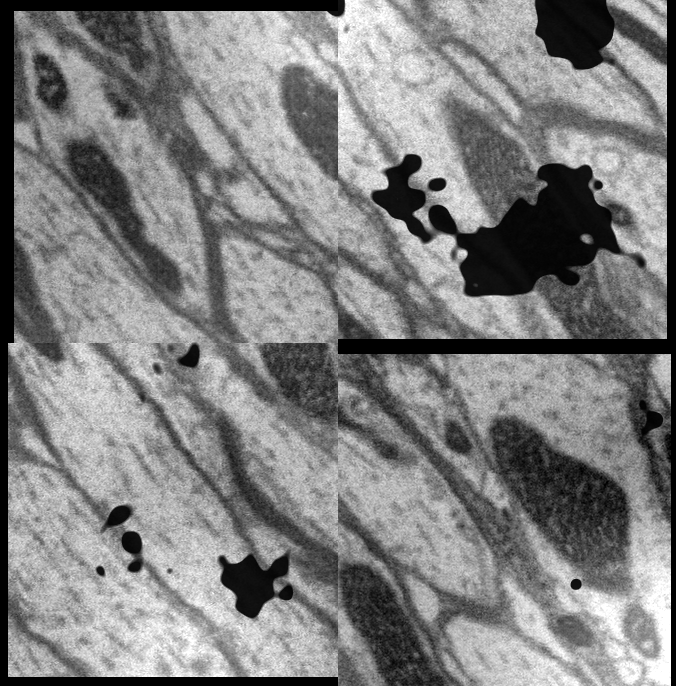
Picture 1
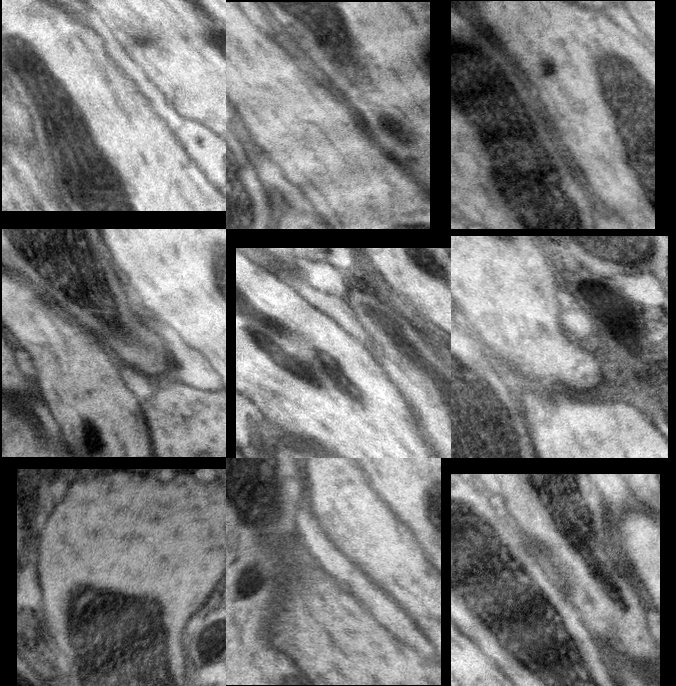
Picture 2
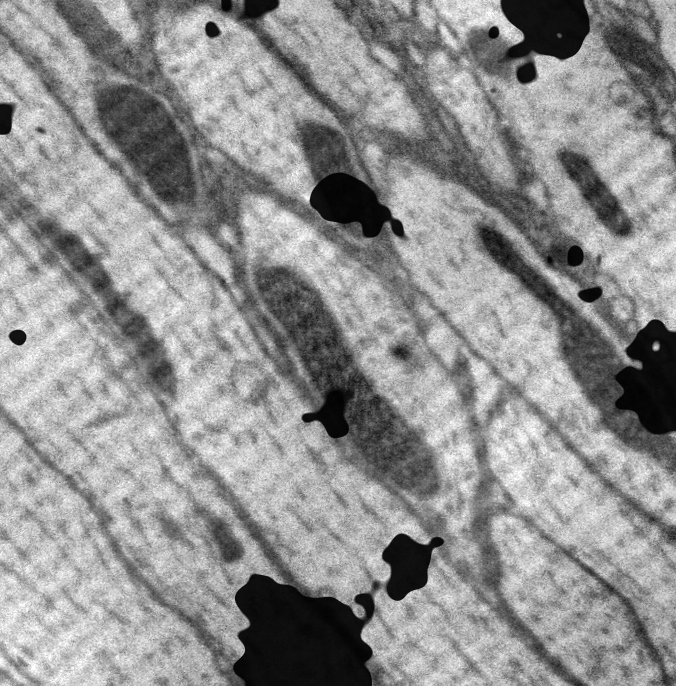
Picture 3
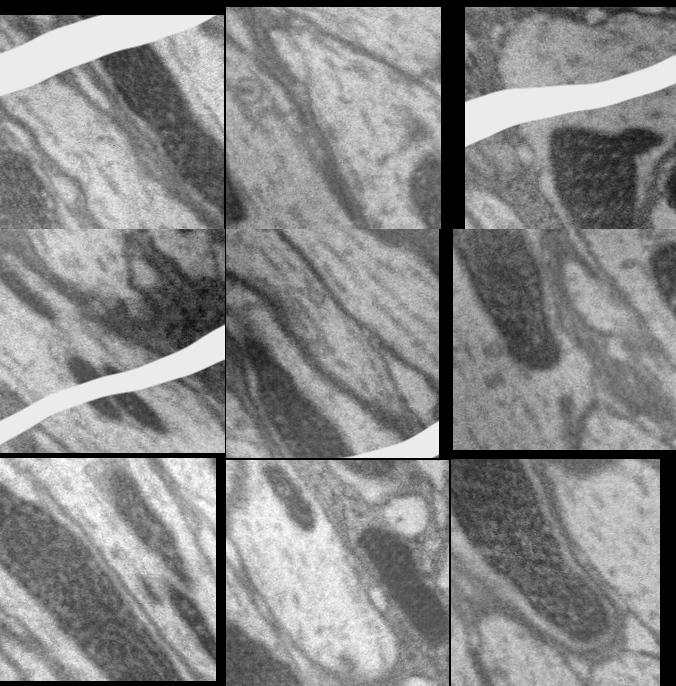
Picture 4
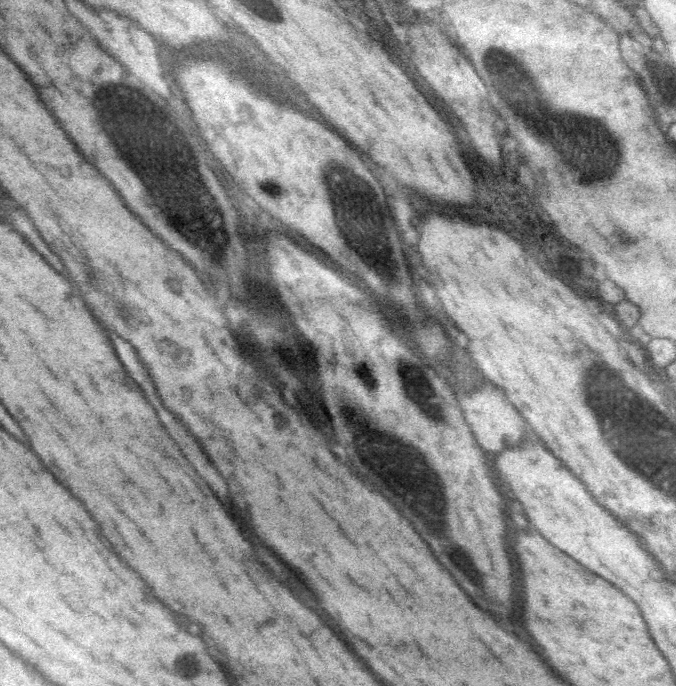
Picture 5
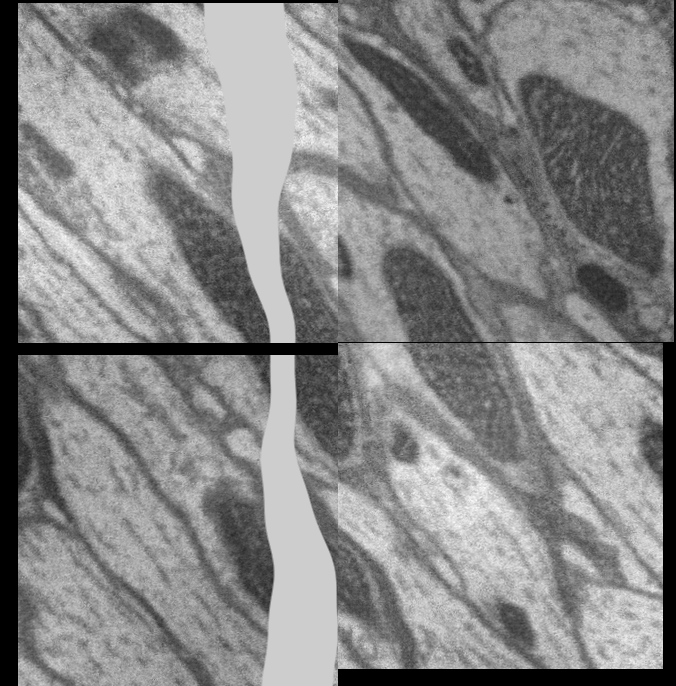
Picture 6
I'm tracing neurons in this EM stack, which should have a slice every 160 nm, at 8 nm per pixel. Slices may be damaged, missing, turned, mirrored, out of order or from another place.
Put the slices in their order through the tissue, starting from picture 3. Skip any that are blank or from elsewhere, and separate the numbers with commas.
3, 5, 1, 6, 2, 4

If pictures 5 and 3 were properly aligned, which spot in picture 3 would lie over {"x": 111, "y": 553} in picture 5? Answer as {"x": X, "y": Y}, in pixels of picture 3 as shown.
{"x": 111, "y": 553}

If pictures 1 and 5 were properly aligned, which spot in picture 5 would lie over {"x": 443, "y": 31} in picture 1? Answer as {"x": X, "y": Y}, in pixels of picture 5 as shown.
{"x": 114, "y": 36}

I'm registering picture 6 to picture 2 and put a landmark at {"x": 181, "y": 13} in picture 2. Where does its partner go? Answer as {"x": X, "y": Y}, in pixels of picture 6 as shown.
{"x": 163, "y": 44}

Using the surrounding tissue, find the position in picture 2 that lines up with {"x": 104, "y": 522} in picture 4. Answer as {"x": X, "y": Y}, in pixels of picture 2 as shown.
{"x": 546, "y": 541}

